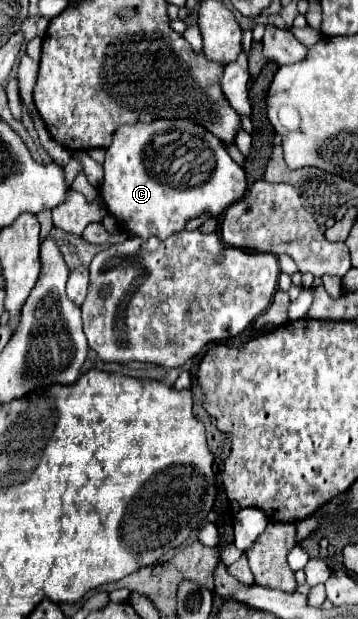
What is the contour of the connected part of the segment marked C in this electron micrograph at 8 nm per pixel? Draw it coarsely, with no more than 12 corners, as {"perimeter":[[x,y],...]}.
{"perimeter":[[192,120],[126,124],[100,198],[132,236],[166,240],[246,194]]}

